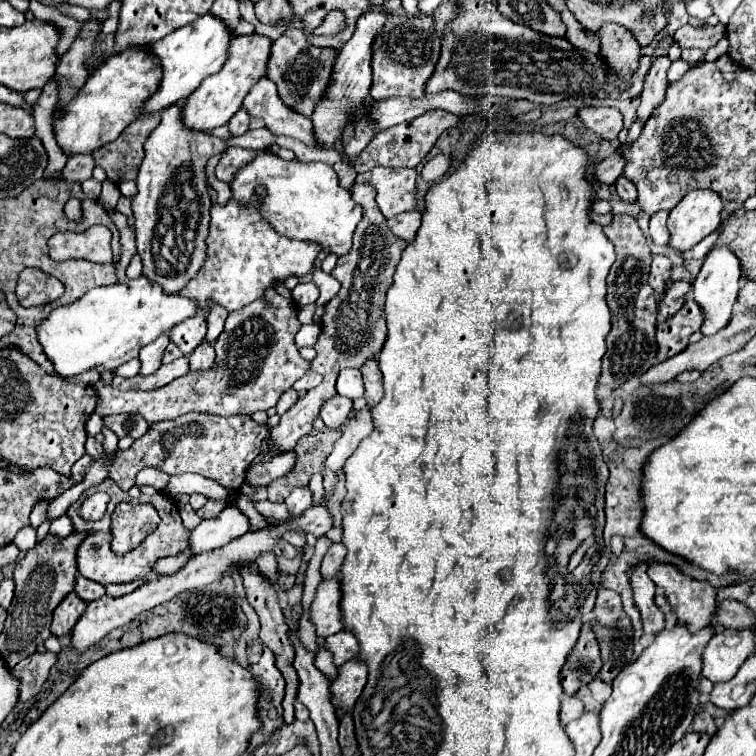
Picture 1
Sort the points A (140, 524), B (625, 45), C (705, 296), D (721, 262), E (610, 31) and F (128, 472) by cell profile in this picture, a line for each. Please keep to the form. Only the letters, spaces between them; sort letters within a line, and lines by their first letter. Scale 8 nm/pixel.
A
B E
C D
F

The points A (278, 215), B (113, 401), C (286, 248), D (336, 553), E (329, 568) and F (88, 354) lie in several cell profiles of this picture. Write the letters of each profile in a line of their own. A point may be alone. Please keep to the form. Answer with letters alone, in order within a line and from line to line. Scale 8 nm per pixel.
A
B
C
D E
F

